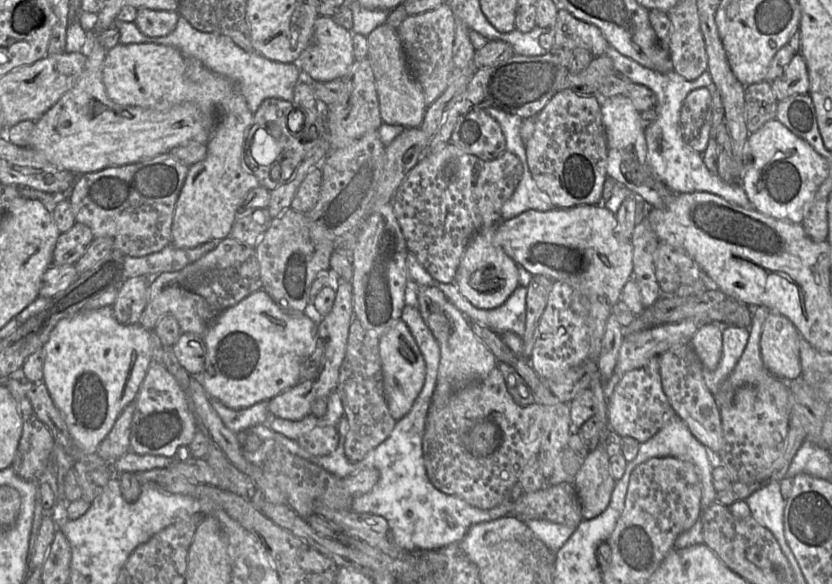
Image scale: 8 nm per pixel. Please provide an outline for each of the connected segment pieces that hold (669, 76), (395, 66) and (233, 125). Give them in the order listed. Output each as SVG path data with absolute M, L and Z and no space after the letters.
M612 46L608 47L605 55L610 57L615 70L623 73L632 83L648 87L656 95L657 103L655 109L657 119L653 124L645 128L647 162L671 192L673 194L708 192L744 208L753 208L741 183L729 184L724 182L717 174L712 174L703 162L702 153L698 153L690 148L682 138L680 112L683 101L691 91L698 88L714 90L710 73L705 71L697 79L688 81L673 70L667 73L660 73L648 69L635 60L621 54Z
M384 23L368 36L368 56L377 88L380 116L384 123L405 128L420 127L427 108L419 82L412 76L398 29Z
M149 43L117 44L110 49L102 81L107 96L121 106L160 110L190 102L201 112L213 114L206 157L189 167L175 206L171 244L194 248L230 236L240 203L250 190L260 185L256 176L244 168L245 141L254 114L237 85L172 46Z

